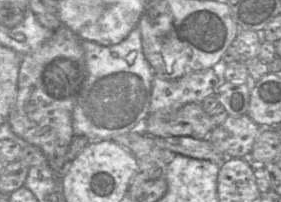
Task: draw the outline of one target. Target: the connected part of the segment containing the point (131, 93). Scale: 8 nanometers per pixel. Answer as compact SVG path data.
M136 26L120 43L104 46L96 42L81 40L87 68L87 78L72 112L74 136L85 136L90 141L112 138L141 129L149 115L154 72L142 49L140 29Z

